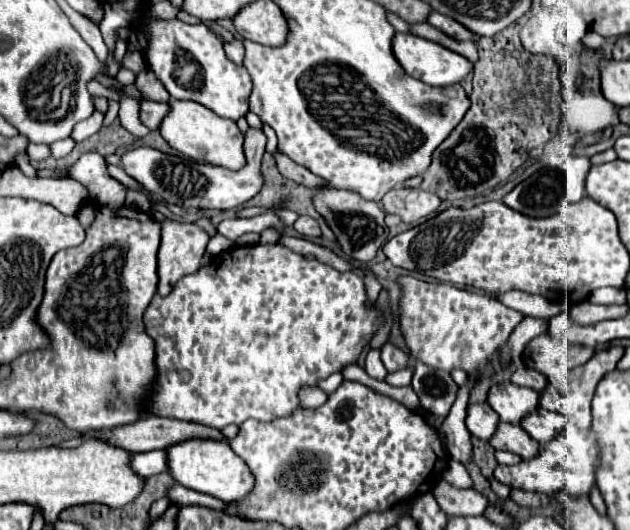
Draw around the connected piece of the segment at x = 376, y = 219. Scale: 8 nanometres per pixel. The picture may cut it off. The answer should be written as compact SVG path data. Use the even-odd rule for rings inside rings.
M332 186L316 190L314 208L324 216L324 220L328 222L328 226L336 234L342 252L346 256L358 260L364 268L376 256L378 248L388 238L388 226L384 224L384 210L380 208L380 204L372 202L372 200L364 200L350 190L338 190Z

